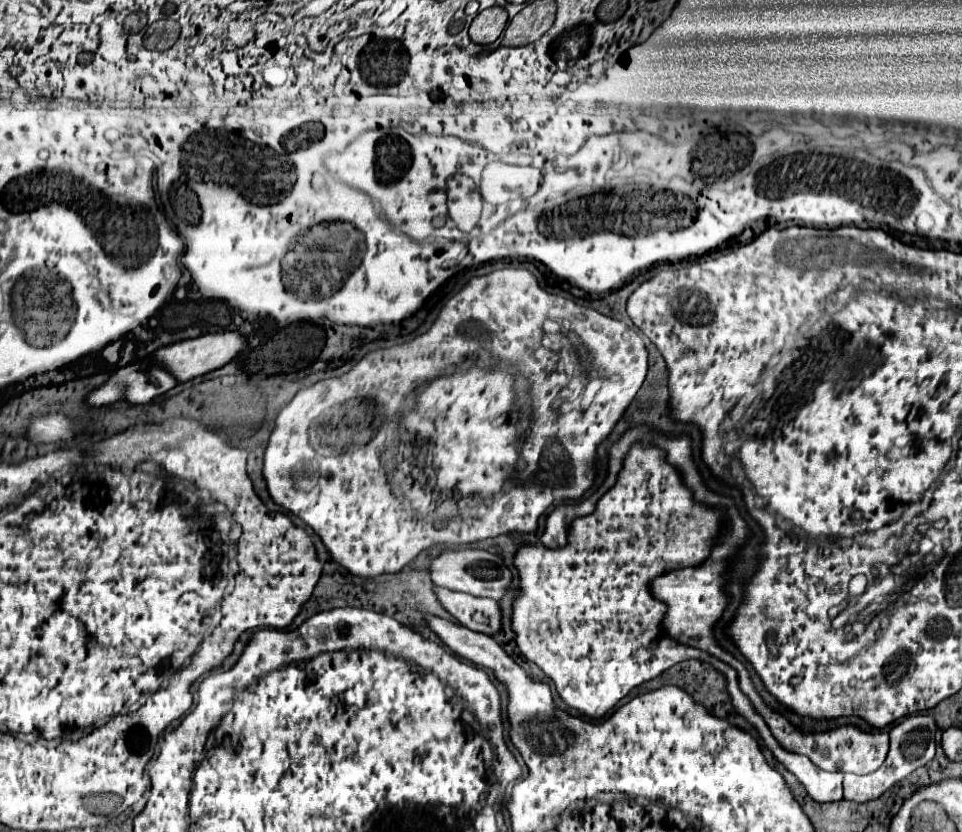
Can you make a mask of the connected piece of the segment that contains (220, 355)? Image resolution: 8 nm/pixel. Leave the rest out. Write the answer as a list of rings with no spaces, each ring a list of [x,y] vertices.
[[[231,330],[231,332],[213,332],[213,334],[203,334],[199,338],[191,338],[191,340],[183,340],[177,342],[173,346],[165,346],[161,350],[157,350],[153,354],[153,358],[157,362],[161,362],[163,366],[167,366],[167,370],[173,370],[175,378],[179,382],[187,382],[193,380],[197,376],[209,374],[213,370],[223,368],[225,364],[229,364],[235,356],[239,356],[243,350],[247,348],[247,336],[241,334],[239,330]]]

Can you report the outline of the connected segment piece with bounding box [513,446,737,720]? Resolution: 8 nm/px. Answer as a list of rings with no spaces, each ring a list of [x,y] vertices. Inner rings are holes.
[[[633,446],[633,448],[629,450],[627,458],[625,458],[625,466],[623,466],[623,470],[621,470],[621,474],[619,474],[617,486],[613,486],[613,488],[599,500],[597,510],[595,510],[593,514],[589,514],[589,516],[585,516],[585,518],[577,518],[575,522],[571,522],[569,540],[567,540],[567,546],[565,546],[565,548],[549,550],[549,548],[545,548],[543,544],[529,544],[529,546],[521,546],[521,548],[517,550],[515,566],[519,568],[519,578],[521,578],[519,586],[521,586],[521,590],[523,590],[523,596],[517,598],[515,604],[513,604],[513,630],[517,632],[517,644],[519,644],[521,654],[523,654],[527,660],[535,662],[535,664],[551,678],[551,682],[553,682],[555,688],[557,688],[557,694],[561,696],[561,700],[563,700],[569,708],[577,710],[579,714],[583,714],[583,716],[587,716],[587,718],[599,720],[599,718],[603,718],[621,698],[625,698],[625,696],[631,692],[631,688],[635,688],[635,686],[639,686],[639,684],[643,684],[643,682],[647,682],[647,680],[659,676],[663,670],[671,668],[673,664],[683,662],[683,660],[691,660],[691,658],[697,658],[697,660],[703,660],[703,662],[711,662],[711,664],[729,680],[729,684],[737,688],[737,674],[735,674],[735,670],[731,670],[727,664],[721,664],[717,658],[713,658],[713,656],[709,656],[709,654],[705,654],[705,652],[701,652],[701,650],[695,650],[695,648],[687,648],[687,646],[683,646],[683,644],[677,644],[677,642],[669,640],[663,630],[659,630],[661,618],[663,618],[663,614],[665,614],[665,606],[663,606],[661,602],[655,602],[653,596],[651,596],[649,590],[647,590],[647,582],[649,582],[649,580],[653,580],[655,576],[659,576],[659,574],[671,570],[673,566],[683,568],[683,566],[697,566],[699,562],[703,562],[703,560],[709,556],[709,550],[711,550],[709,542],[711,542],[713,536],[717,534],[717,528],[719,528],[719,522],[721,522],[721,520],[723,520],[723,512],[721,512],[721,510],[707,508],[707,506],[701,506],[701,504],[693,504],[691,492],[683,486],[683,482],[681,482],[679,474],[675,472],[675,468],[665,462],[665,452],[661,452],[661,450],[657,450],[657,448]],[[677,510],[683,512],[683,520],[681,520],[681,522],[669,520],[669,514],[671,514],[671,512],[677,512]]]

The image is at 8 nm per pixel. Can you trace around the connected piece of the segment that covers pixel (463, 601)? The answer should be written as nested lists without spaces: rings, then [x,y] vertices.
[[[435,588],[441,604],[469,630],[495,636],[503,630],[501,606],[491,598],[477,598],[463,592],[451,592],[447,588]]]

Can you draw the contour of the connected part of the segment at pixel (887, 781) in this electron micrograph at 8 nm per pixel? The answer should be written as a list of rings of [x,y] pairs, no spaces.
[[[907,716],[901,720],[897,726],[891,728],[891,748],[887,754],[887,760],[883,766],[867,776],[857,776],[857,774],[845,774],[843,780],[843,790],[845,790],[845,800],[853,802],[869,802],[879,796],[883,796],[889,788],[893,788],[897,782],[913,774],[917,768],[923,768],[927,762],[933,760],[935,756],[935,720],[929,716]]]

